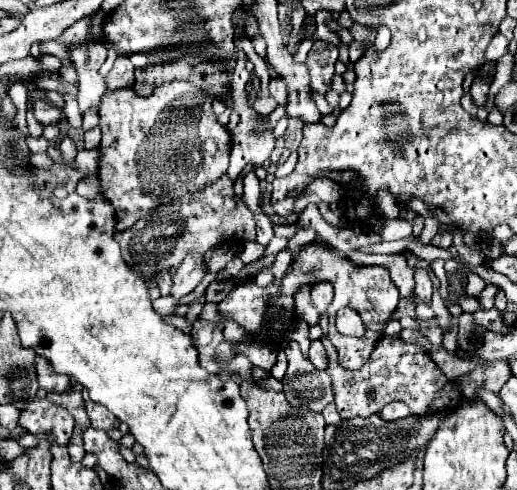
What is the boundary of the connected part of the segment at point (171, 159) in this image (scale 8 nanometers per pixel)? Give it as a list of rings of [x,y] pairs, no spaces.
[[[169,81],[167,85],[155,89],[149,97],[141,97],[133,93],[133,89],[105,91],[99,107],[99,117],[99,127],[103,131],[99,145],[99,181],[103,197],[107,197],[107,201],[115,207],[115,231],[125,231],[137,221],[149,217],[161,203],[171,203],[195,193],[195,189],[215,181],[229,167],[231,133],[217,121],[213,113],[213,97],[209,97],[205,91],[191,89],[187,81]]]

